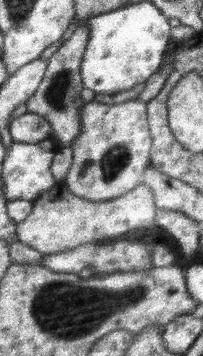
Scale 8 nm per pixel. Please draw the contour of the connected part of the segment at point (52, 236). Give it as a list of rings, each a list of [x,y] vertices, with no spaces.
[[[55,183],[34,200],[31,212],[17,224],[18,241],[44,255],[65,252],[85,243],[116,240],[129,230],[145,228],[157,220],[157,208],[151,189],[139,184],[114,199],[92,201],[75,196],[65,184]]]

